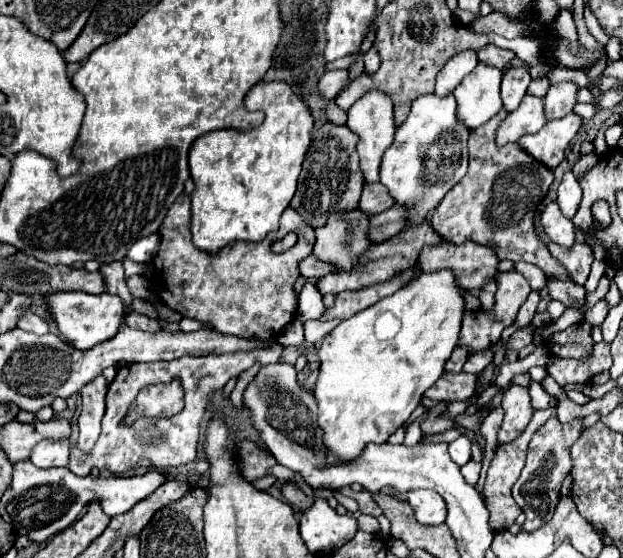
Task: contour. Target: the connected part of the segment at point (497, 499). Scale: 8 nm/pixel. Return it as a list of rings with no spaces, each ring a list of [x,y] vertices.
[[[547,408],[547,410],[537,410],[531,418],[531,422],[527,424],[527,428],[513,440],[513,442],[507,442],[507,444],[499,444],[497,446],[497,452],[489,464],[489,470],[487,470],[487,476],[485,476],[485,484],[481,486],[481,496],[485,498],[485,504],[487,504],[487,510],[489,510],[489,524],[491,524],[491,530],[493,532],[501,532],[501,530],[507,530],[515,520],[517,516],[523,512],[517,502],[513,500],[511,496],[511,488],[513,484],[519,480],[519,474],[523,470],[523,464],[525,464],[525,458],[527,458],[527,444],[533,436],[533,432],[539,428],[539,424],[545,424],[545,420],[549,416],[553,416],[557,412],[557,408]]]

